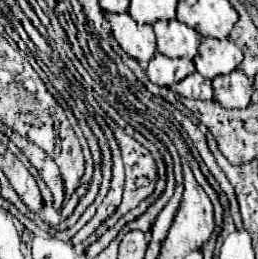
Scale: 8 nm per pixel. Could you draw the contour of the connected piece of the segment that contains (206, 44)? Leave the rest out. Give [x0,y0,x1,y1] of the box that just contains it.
[194,37,242,79]

